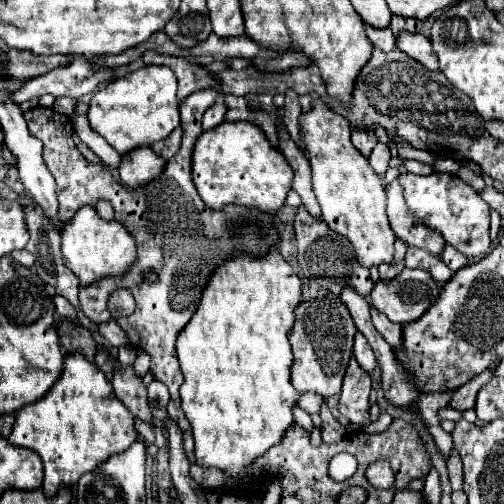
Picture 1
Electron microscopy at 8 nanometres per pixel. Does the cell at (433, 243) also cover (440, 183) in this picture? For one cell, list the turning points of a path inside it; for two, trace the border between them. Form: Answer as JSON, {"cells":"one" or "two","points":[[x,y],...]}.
{"cells":"two","points":[[401,185],[407,208],[412,212],[412,215],[415,215],[427,228],[436,230],[443,236],[446,244]]}

